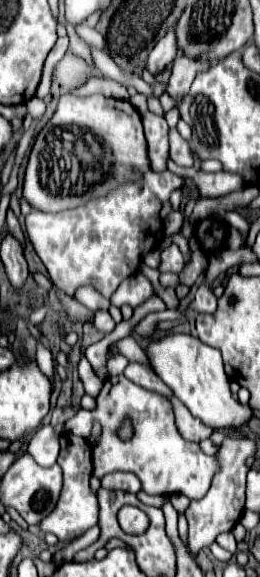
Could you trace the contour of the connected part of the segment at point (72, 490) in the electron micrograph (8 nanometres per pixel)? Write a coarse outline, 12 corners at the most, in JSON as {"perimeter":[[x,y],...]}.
{"perimeter":[[60,435],[60,499],[38,523],[62,543],[98,525],[90,443]]}

